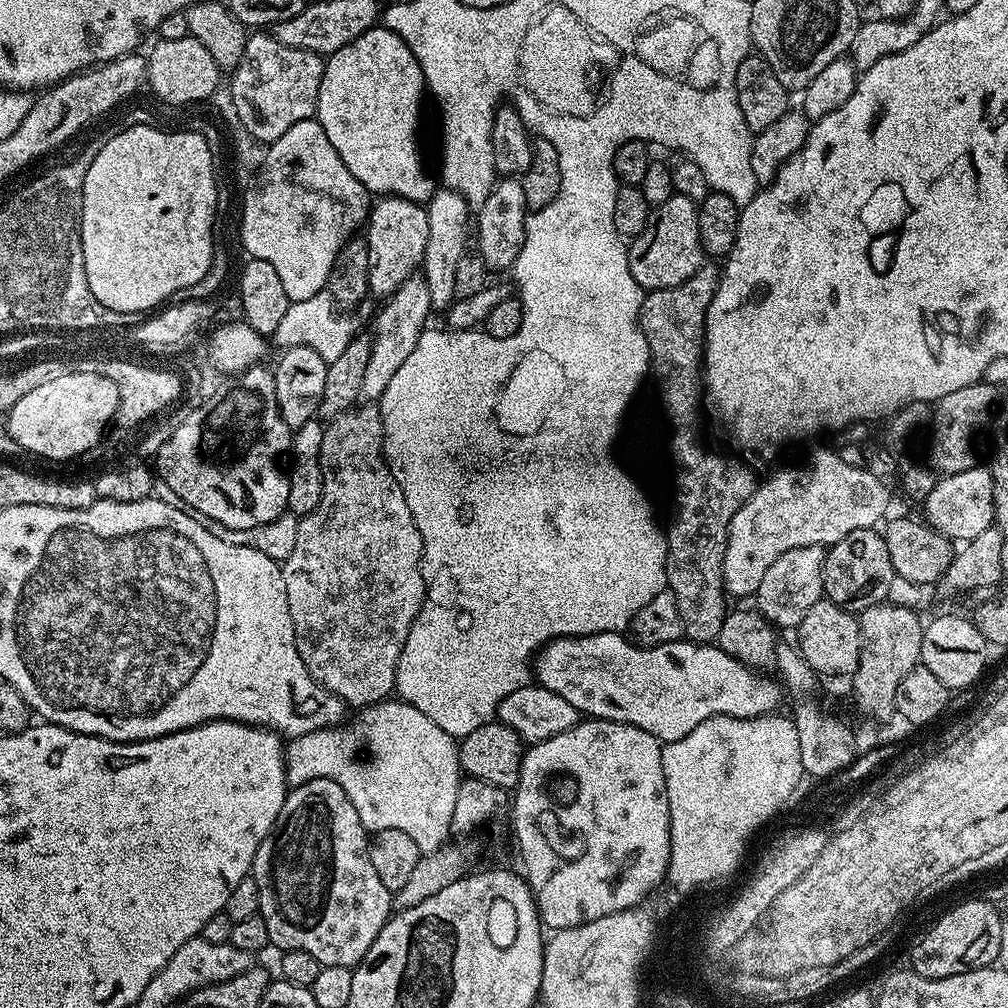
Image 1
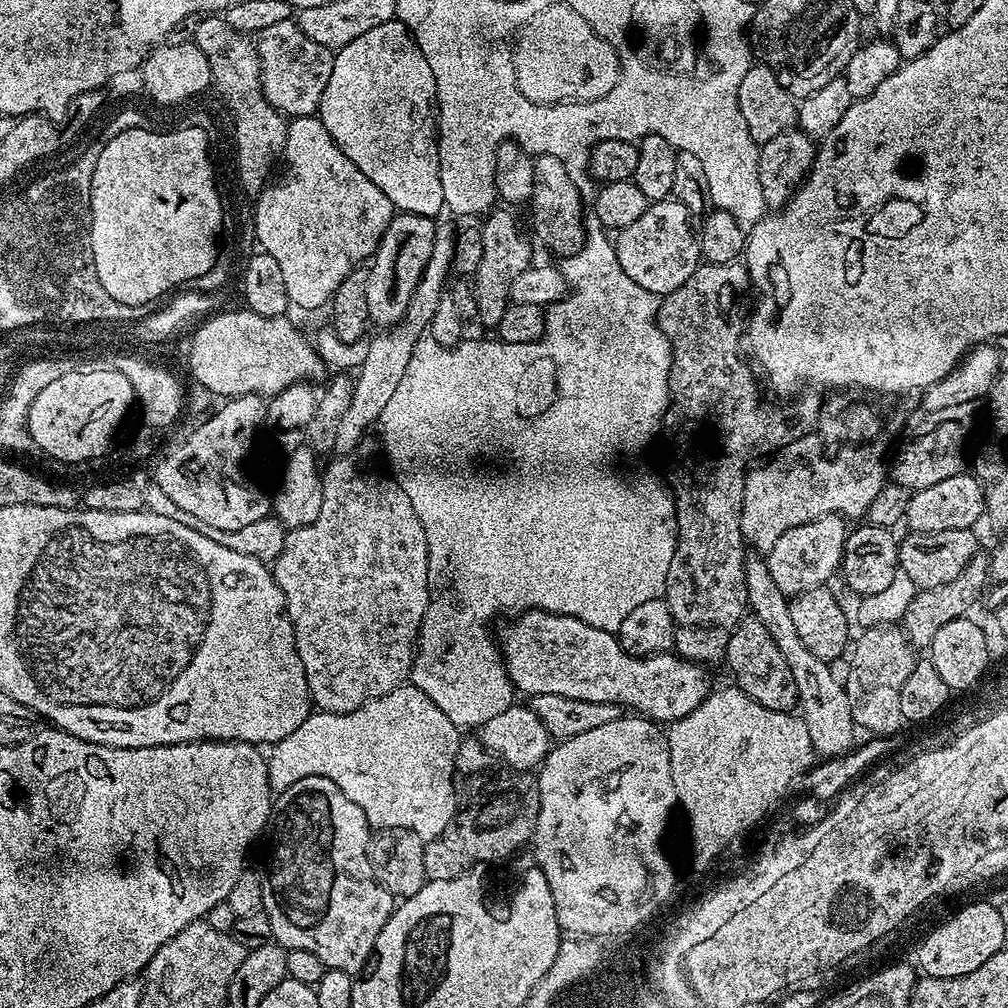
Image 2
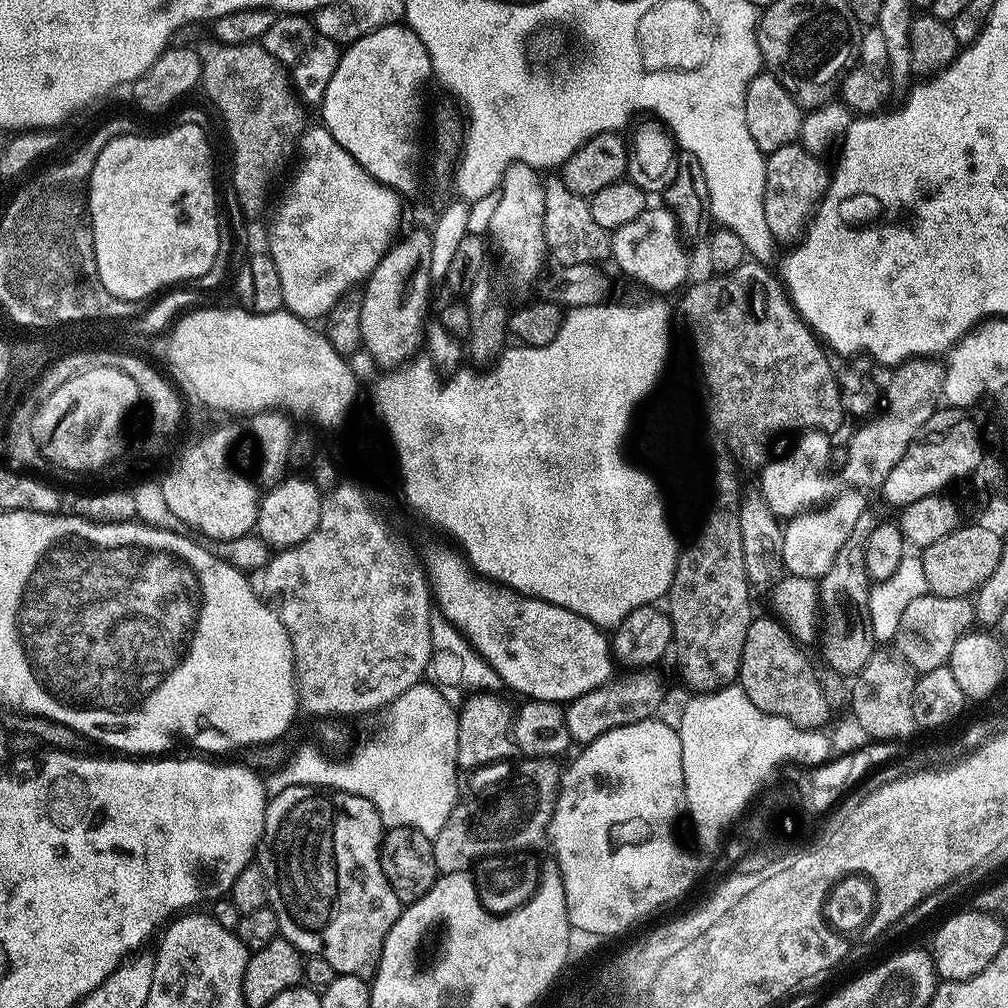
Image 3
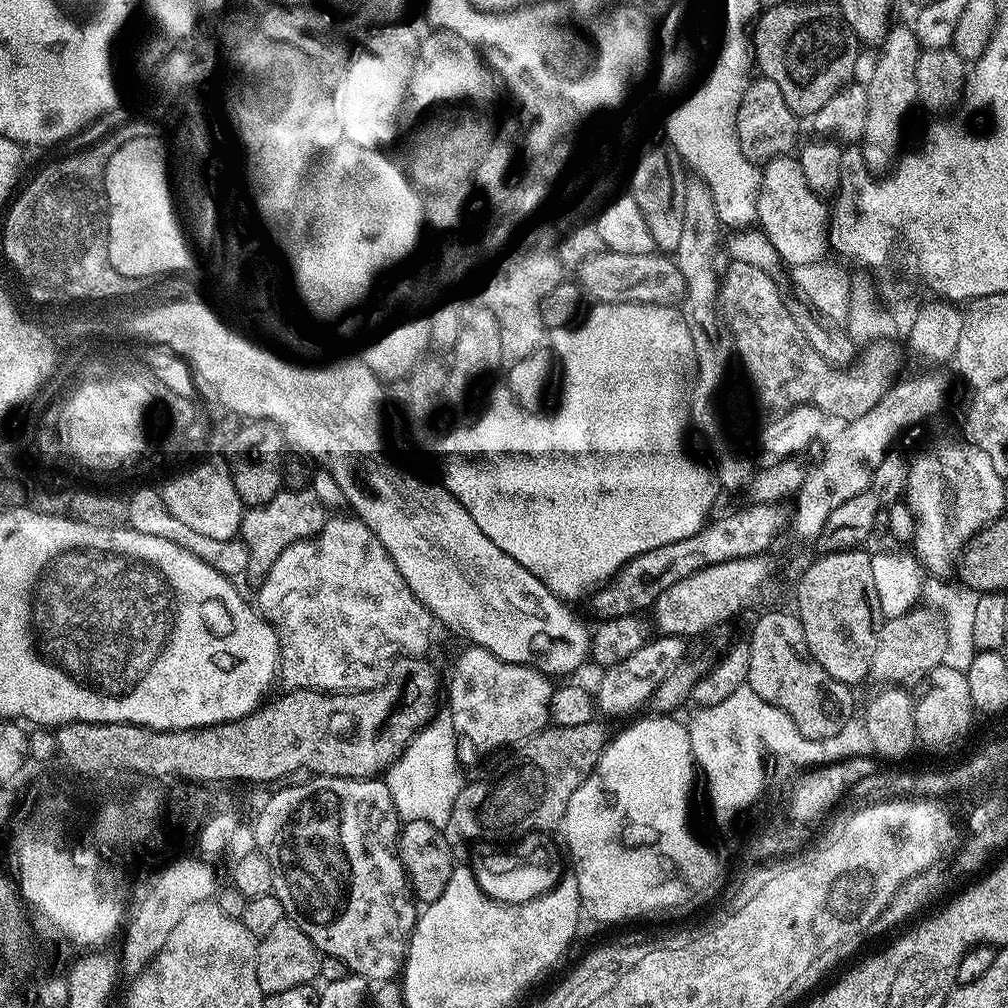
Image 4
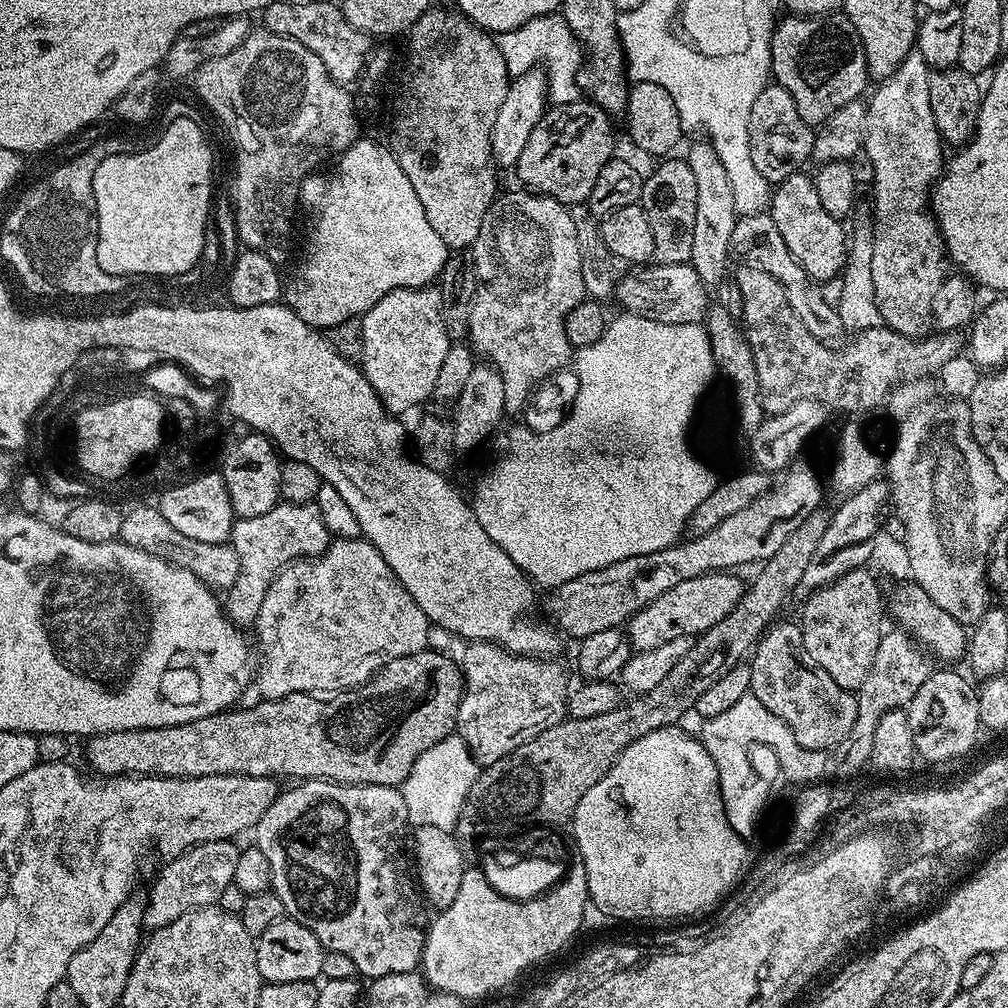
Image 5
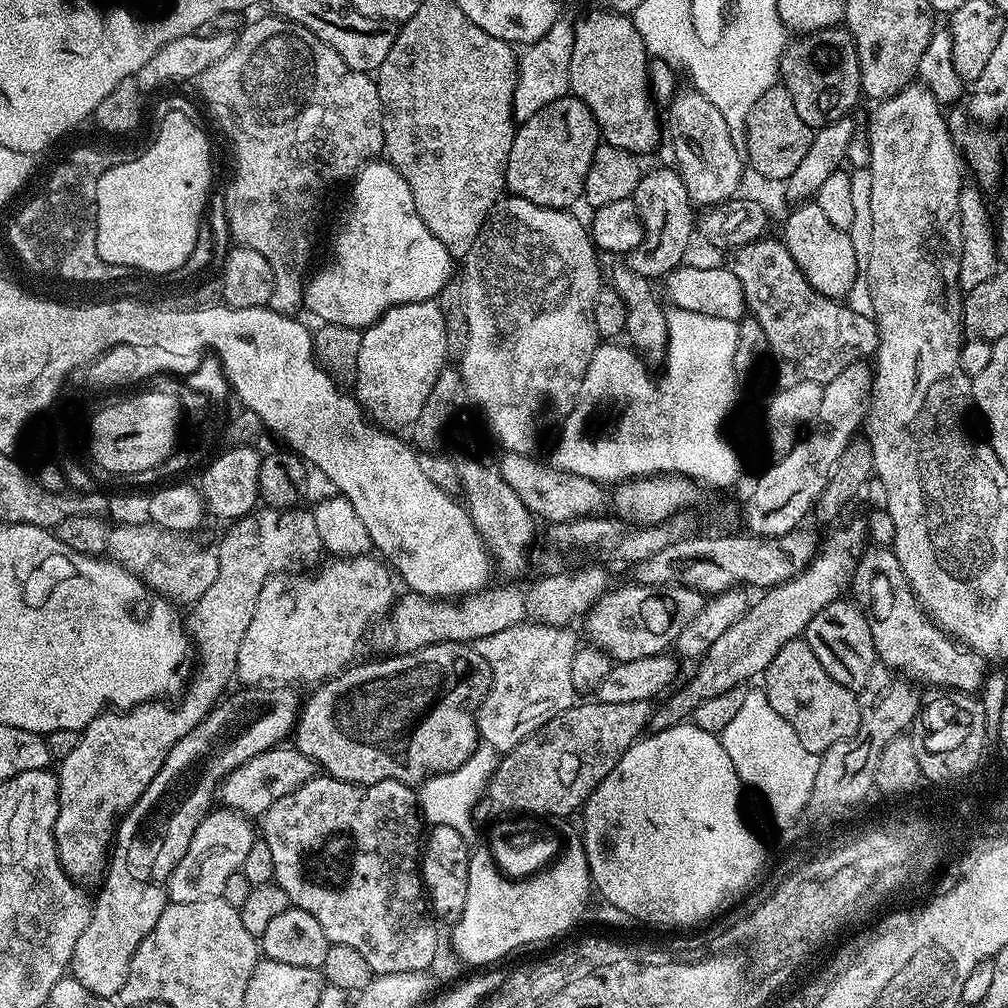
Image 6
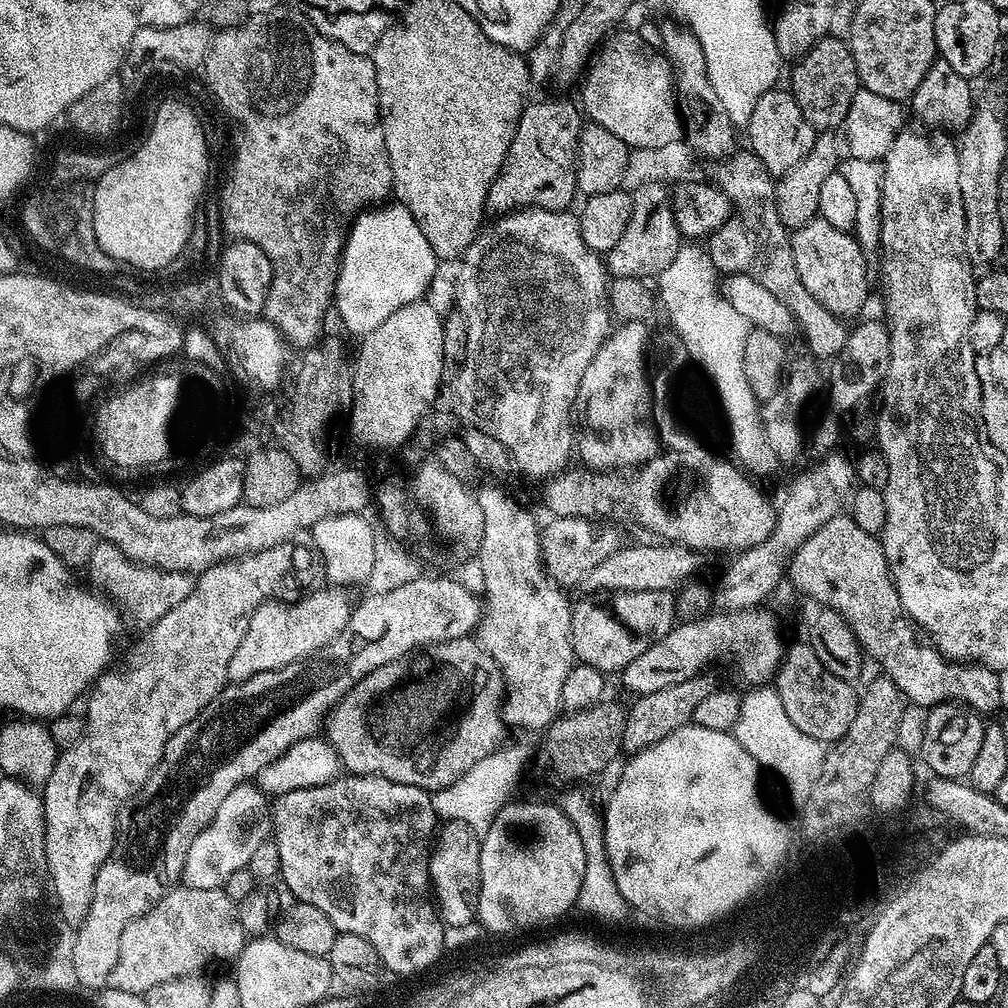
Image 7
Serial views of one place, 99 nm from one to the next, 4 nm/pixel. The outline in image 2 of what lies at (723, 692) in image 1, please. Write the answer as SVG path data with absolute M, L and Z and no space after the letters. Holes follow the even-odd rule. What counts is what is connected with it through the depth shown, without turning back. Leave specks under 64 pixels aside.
M529 610L509 620L512 621L502 625L500 632L498 628L498 647L515 691L525 692L525 697L558 694L562 698L578 698L582 702L618 704L657 722L675 722L686 718L686 714L690 714L708 697L709 669L671 651L659 652L657 656L631 656L622 650L619 639L613 633L586 626L586 622L573 616L553 612Z

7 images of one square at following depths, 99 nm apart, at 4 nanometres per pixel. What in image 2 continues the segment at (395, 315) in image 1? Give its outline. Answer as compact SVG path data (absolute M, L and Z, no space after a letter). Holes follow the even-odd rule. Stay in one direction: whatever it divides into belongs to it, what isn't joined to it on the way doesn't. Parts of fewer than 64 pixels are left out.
M441 221L437 223L434 234L433 249L430 252L430 259L423 268L423 274L411 296L410 306L404 319L397 325L391 325L389 328L381 329L376 335L374 333L369 337L367 357L358 369L355 375L355 390L353 401L337 429L337 437L334 440L332 452L336 456L349 456L355 453L360 440L364 434L379 421L382 409L387 405L388 399L394 394L402 379L403 371L406 370L407 363L410 362L410 356L413 354L414 346L418 338L427 333L430 321L434 318L434 313L438 310L441 298L445 293L448 277L446 278L450 264L454 258L454 248L456 238L454 228L448 223Z

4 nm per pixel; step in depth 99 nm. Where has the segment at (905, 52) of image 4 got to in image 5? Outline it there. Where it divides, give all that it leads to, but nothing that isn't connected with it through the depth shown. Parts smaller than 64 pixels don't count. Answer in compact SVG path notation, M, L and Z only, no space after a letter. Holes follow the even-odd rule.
M913 50L904 59L902 66L890 74L890 78L875 85L876 93L867 97L868 113L864 131L862 152L873 163L873 180L870 185L872 200L876 203L876 222L874 221L873 258L871 277L874 278L874 294L880 319L887 327L904 336L920 338L927 328L933 327L932 303L934 294L946 279L944 271L950 268L946 255L944 236L936 225L929 204L932 189L946 168L945 145L940 139L938 126L934 126L934 110L930 110L930 66L918 50Z

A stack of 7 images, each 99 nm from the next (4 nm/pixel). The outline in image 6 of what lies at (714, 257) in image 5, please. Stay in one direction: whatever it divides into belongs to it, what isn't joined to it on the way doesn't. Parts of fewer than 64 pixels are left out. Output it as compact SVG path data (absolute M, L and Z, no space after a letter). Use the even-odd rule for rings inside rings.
M692 88L681 89L668 106L675 165L693 205L705 208L733 199L742 182L743 155L718 108Z

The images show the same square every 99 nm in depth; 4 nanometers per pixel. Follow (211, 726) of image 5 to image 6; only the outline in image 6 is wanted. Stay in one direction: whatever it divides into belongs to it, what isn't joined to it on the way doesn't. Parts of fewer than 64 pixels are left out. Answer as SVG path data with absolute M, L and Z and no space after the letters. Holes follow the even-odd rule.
M471 643L462 644L431 644L425 648L419 648L413 652L402 652L391 654L385 660L372 660L369 664L357 663L349 666L330 680L315 689L312 697L303 701L300 715L294 729L294 747L311 758L313 764L319 766L327 775L336 780L345 780L351 784L377 784L383 780L397 780L409 786L416 786L429 776L436 776L440 772L449 772L466 762L470 754L478 747L478 733L476 726L477 712L480 704L487 695L488 689L492 687L492 674L490 666L476 652Z

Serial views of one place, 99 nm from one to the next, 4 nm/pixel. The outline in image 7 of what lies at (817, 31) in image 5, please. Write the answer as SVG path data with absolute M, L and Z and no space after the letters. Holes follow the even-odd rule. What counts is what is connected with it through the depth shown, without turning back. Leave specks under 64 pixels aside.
M836 34L822 37L805 56L795 61L791 68L790 88L806 122L810 122L810 126L817 130L839 129L850 110L852 93L858 87L854 58L848 49L847 39L840 37L839 40Z

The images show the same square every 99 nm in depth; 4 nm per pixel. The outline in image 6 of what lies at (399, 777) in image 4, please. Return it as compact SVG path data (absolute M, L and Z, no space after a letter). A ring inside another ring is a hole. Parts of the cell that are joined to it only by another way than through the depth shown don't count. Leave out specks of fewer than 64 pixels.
M480 746L470 754L470 758L466 758L466 762L462 762L454 770L427 777L418 788L421 817L427 823L429 820L429 825L450 826L458 830L464 840L475 841L476 828L472 825L472 812L474 816L474 809L479 805L480 797L484 795L497 763L498 752L495 748Z

